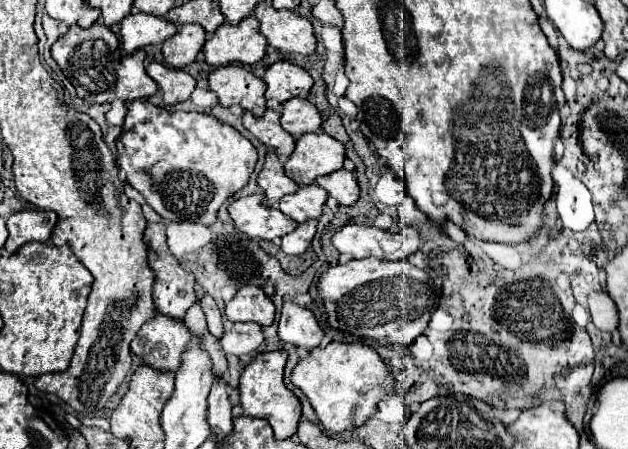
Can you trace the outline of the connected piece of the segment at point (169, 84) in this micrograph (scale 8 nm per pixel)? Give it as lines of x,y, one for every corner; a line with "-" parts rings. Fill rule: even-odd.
151,62
147,66
147,72
157,82
159,90
163,92
163,102
167,106
187,100
191,96
191,92
195,90
195,80
183,70
169,68
161,62

